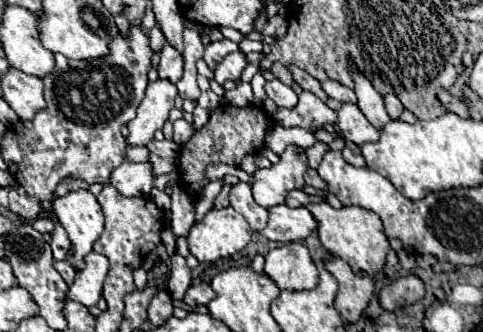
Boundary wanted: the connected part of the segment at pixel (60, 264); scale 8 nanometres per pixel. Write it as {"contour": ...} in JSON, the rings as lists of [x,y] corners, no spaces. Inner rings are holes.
{"contour":[[[55,261],[55,269],[59,271],[59,275],[65,279],[67,285],[73,283],[73,277],[75,277],[75,269],[67,263],[67,261]]]}

